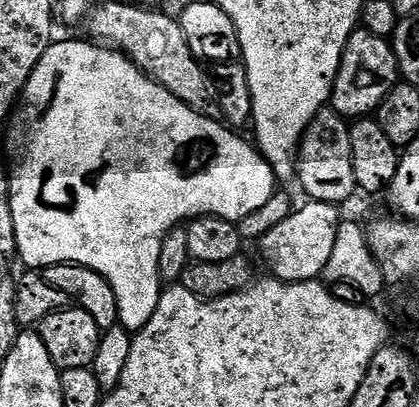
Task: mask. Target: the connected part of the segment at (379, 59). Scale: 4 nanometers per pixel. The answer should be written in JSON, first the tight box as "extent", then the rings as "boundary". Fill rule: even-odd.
{"extent":[330,28,400,119],"boundary":[[[358,28],[345,43],[335,86],[331,88],[330,108],[344,119],[363,119],[374,114],[393,86],[400,84],[399,60],[388,38],[378,37],[368,29]]]}

